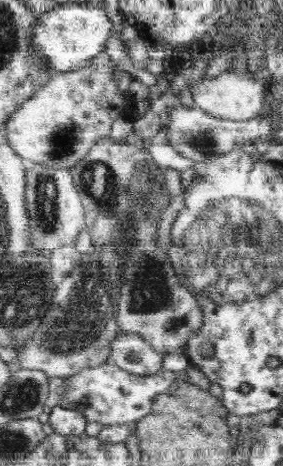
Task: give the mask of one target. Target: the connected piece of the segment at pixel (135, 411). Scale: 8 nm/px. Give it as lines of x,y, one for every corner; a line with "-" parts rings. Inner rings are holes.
104,362
98,368
84,368
68,378
70,390
60,406
82,413
86,421
96,421
102,426
128,424
139,421
152,412
154,398
168,390
175,381
175,373
162,370
152,375
130,374
110,362

